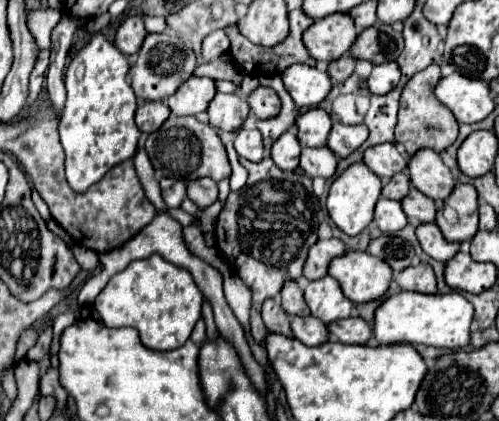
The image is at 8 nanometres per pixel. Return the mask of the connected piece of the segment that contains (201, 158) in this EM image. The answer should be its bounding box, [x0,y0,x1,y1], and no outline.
[146,116,232,182]

